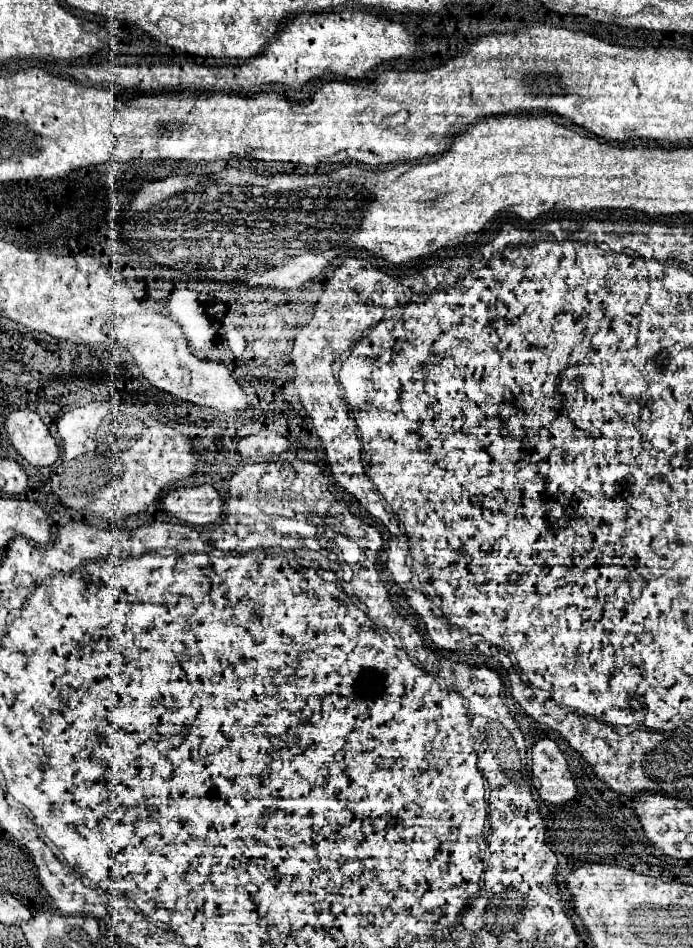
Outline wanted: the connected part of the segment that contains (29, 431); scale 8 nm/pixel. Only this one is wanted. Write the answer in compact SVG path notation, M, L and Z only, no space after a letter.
M15 410L7 416L5 430L15 450L31 466L53 466L59 458L59 446L39 414L31 410Z

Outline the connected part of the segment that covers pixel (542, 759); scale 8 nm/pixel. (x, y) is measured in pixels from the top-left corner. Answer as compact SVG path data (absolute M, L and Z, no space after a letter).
M543 738L531 750L531 778L539 796L549 804L569 804L577 798L577 786L559 746Z

